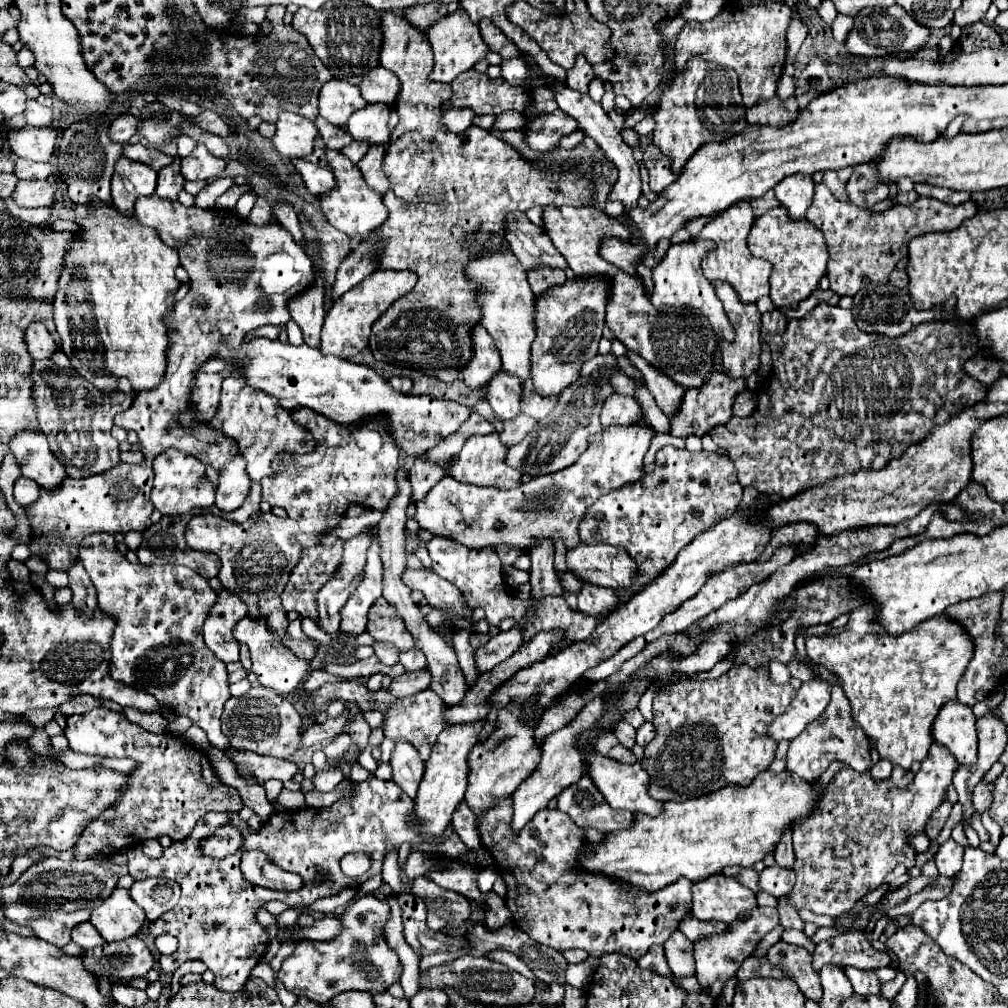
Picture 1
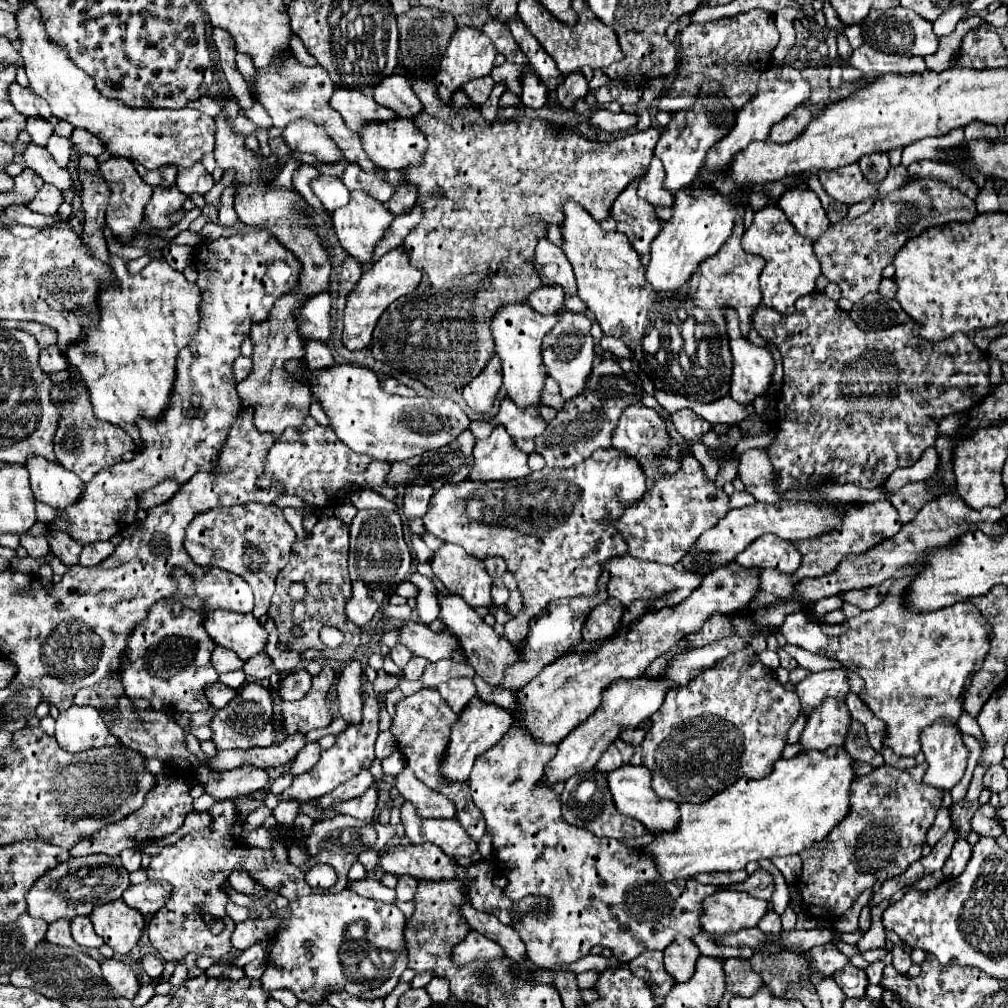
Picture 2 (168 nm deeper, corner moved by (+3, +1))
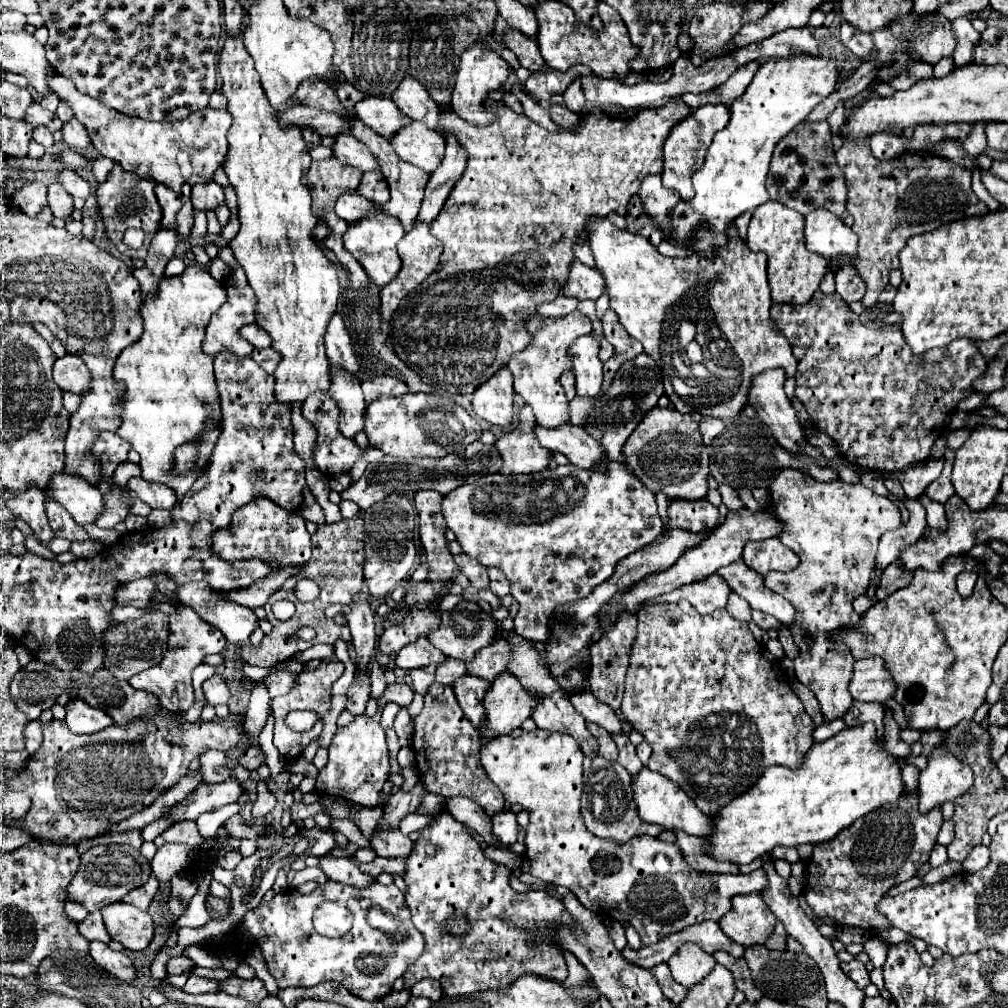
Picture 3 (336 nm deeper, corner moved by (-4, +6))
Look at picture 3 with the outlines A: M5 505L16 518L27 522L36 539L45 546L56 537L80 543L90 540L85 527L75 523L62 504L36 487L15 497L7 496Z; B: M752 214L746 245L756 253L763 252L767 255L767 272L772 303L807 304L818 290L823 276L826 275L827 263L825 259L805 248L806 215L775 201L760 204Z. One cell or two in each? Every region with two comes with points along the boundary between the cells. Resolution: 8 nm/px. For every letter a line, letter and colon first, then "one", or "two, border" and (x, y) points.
A: two, border (46, 495), (43, 502), (44, 510), (55, 537)
B: one

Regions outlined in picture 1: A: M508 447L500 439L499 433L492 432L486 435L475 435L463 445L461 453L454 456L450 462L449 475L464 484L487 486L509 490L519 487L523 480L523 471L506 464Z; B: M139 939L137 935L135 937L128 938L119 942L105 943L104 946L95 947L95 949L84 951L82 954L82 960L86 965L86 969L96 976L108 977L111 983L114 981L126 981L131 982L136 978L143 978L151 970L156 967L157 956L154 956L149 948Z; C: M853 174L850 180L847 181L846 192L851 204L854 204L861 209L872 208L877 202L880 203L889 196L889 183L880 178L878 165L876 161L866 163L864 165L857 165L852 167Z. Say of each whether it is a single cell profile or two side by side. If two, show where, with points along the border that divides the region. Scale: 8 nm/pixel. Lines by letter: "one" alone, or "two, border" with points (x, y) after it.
A: one
B: one
C: one

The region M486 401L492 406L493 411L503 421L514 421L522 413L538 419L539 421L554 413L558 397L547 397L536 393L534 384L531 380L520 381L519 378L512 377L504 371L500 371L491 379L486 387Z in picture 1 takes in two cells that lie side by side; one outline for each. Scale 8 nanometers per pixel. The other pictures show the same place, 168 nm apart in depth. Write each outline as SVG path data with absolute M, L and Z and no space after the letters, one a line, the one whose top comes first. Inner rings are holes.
M500 371L486 387L486 401L503 421L514 421L522 414L524 381Z
M531 380L524 381L524 397L522 400L522 413L538 419L539 421L554 413L558 397L547 397L536 393Z

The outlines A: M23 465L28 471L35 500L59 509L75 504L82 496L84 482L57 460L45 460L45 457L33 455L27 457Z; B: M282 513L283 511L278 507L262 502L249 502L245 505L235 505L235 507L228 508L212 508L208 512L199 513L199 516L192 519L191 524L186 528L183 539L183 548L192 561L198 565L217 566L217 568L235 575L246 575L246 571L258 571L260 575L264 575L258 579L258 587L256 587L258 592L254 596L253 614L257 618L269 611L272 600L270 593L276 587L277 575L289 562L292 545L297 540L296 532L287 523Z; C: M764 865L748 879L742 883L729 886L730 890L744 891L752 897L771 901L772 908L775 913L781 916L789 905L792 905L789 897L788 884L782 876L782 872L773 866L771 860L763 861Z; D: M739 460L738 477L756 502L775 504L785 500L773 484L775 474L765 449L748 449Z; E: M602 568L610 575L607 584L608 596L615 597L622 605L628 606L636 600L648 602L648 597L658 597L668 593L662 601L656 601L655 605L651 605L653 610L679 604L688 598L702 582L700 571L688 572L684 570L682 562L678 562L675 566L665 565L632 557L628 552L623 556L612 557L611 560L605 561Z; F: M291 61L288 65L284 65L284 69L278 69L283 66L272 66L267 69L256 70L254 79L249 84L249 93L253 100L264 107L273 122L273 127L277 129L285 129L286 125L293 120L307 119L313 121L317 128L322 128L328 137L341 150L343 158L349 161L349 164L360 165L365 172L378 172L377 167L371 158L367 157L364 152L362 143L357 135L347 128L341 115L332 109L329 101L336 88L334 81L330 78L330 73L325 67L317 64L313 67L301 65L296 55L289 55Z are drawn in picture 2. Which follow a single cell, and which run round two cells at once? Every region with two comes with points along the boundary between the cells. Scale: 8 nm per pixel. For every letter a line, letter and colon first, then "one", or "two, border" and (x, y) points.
A: one
B: one
C: two, border (762, 867), (768, 870), (773, 879), (774, 888), (770, 900)
D: one
E: one
F: one

